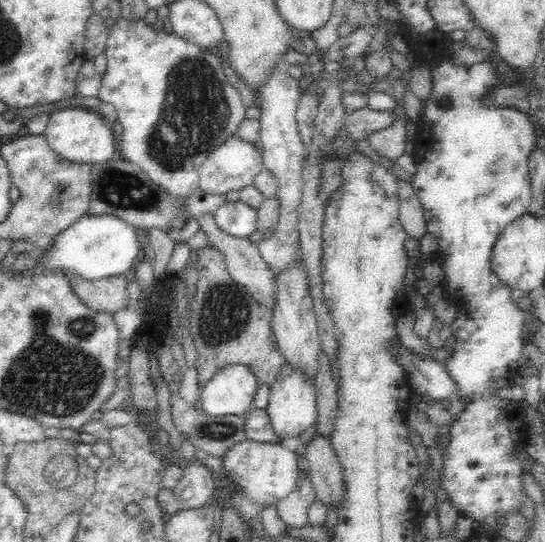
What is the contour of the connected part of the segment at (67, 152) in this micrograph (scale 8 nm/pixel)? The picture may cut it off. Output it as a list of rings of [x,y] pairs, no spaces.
[[[63,108],[50,114],[44,133],[49,147],[63,160],[99,165],[119,156],[118,139],[102,113],[88,109]]]

